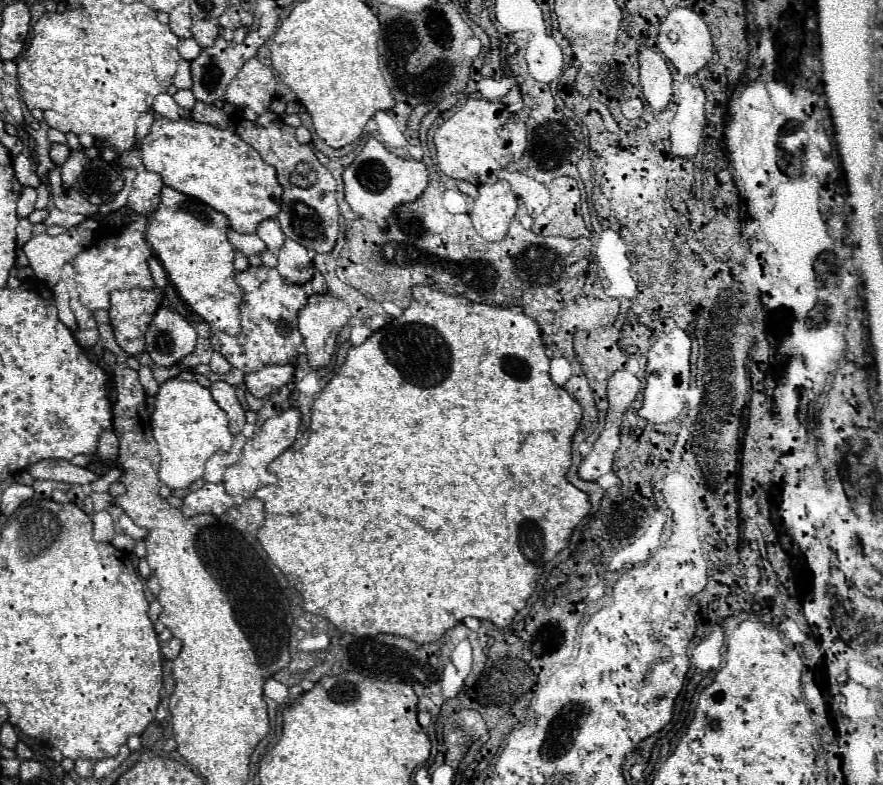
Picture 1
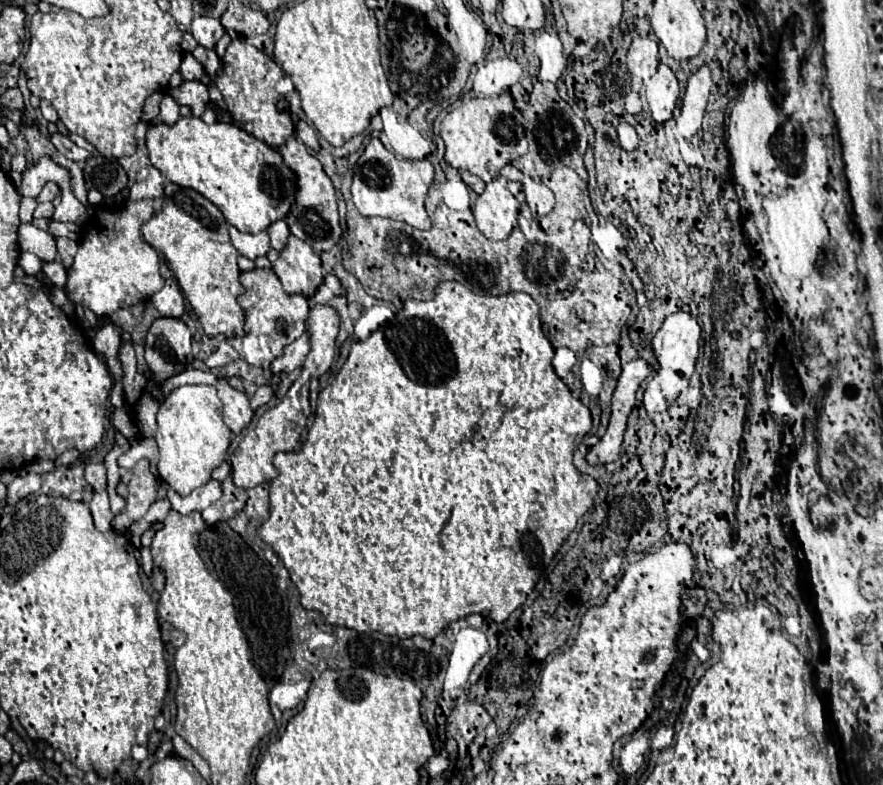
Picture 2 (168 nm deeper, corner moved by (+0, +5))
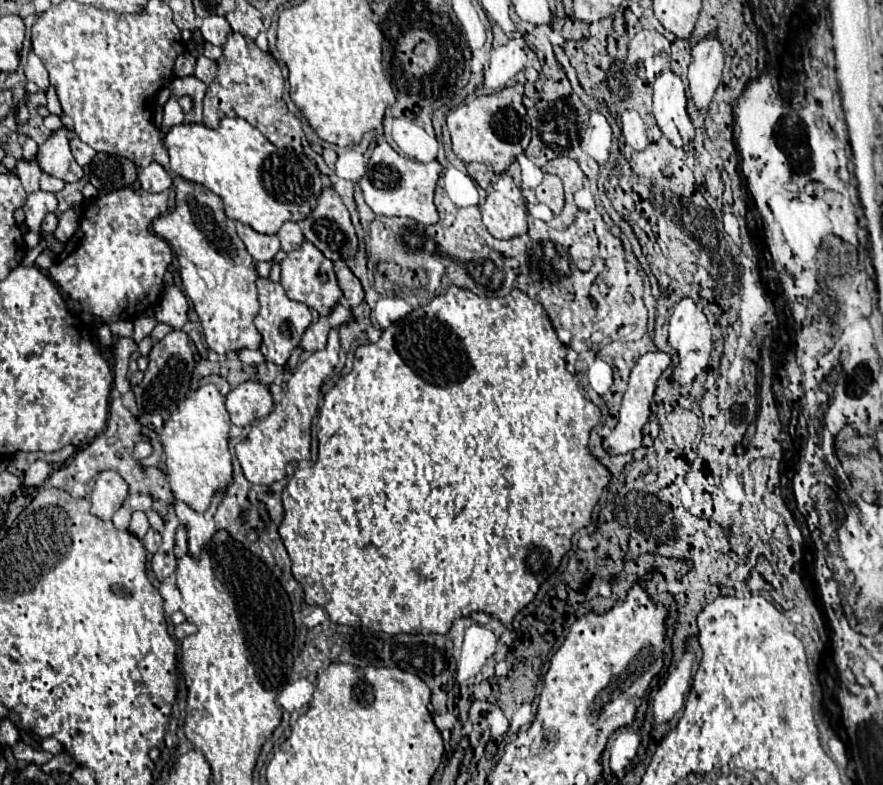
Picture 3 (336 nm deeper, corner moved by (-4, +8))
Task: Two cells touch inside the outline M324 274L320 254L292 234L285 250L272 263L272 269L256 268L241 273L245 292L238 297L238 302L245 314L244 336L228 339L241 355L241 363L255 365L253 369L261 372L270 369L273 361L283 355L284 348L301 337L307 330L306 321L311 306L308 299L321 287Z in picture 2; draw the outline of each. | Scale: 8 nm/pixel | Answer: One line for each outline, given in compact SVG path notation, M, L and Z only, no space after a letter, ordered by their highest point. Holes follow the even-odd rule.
M292 234L285 250L272 263L272 270L288 295L301 295L307 299L321 287L325 274L320 254Z
M252 269L242 272L241 284L245 292L238 297L239 306L245 314L244 336L228 339L235 351L241 355L241 363L255 365L262 372L270 369L275 359L280 358L284 348L307 330L306 321L311 303L301 295L288 295L272 269Z

